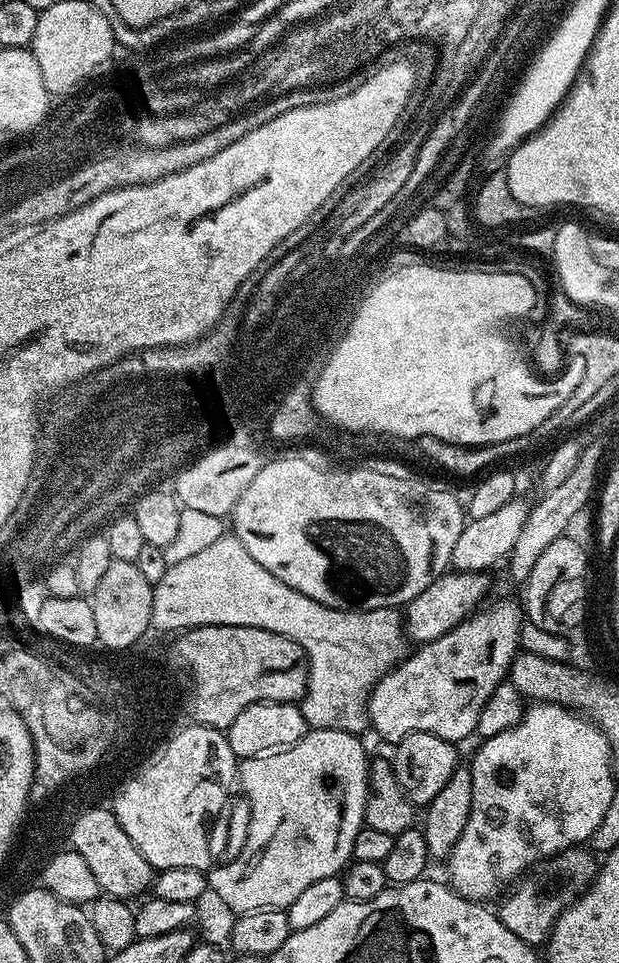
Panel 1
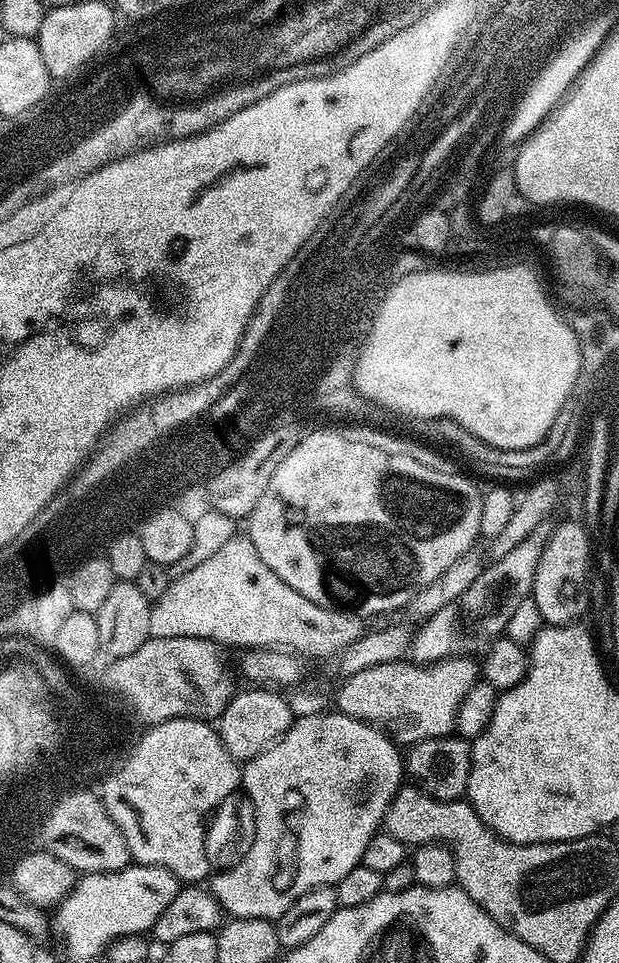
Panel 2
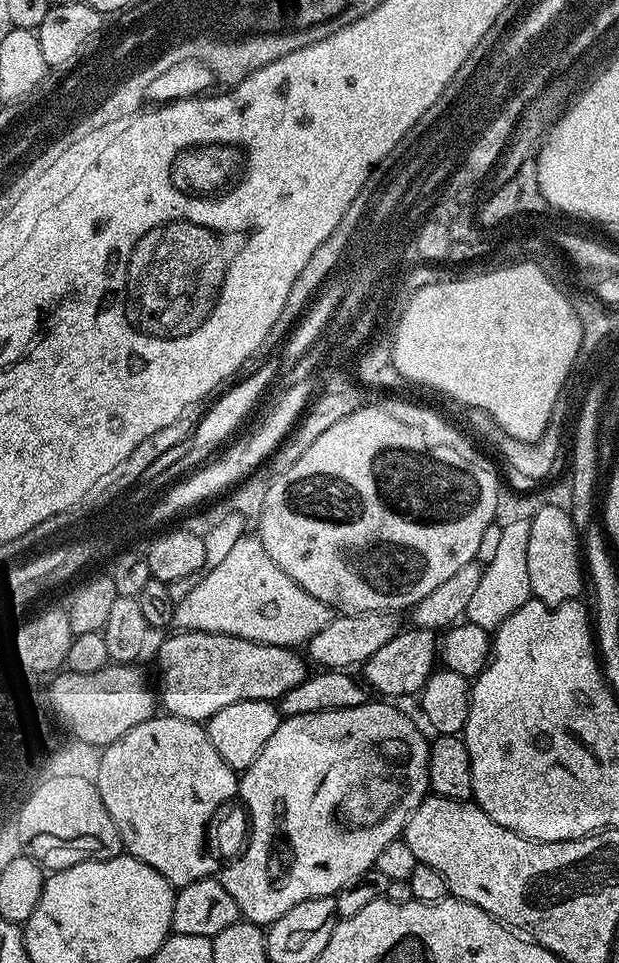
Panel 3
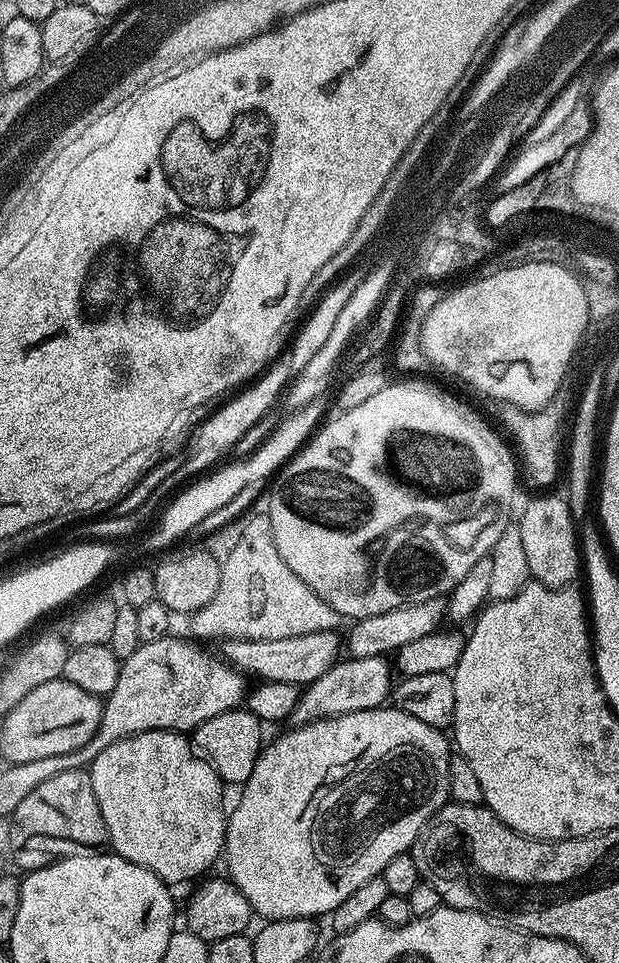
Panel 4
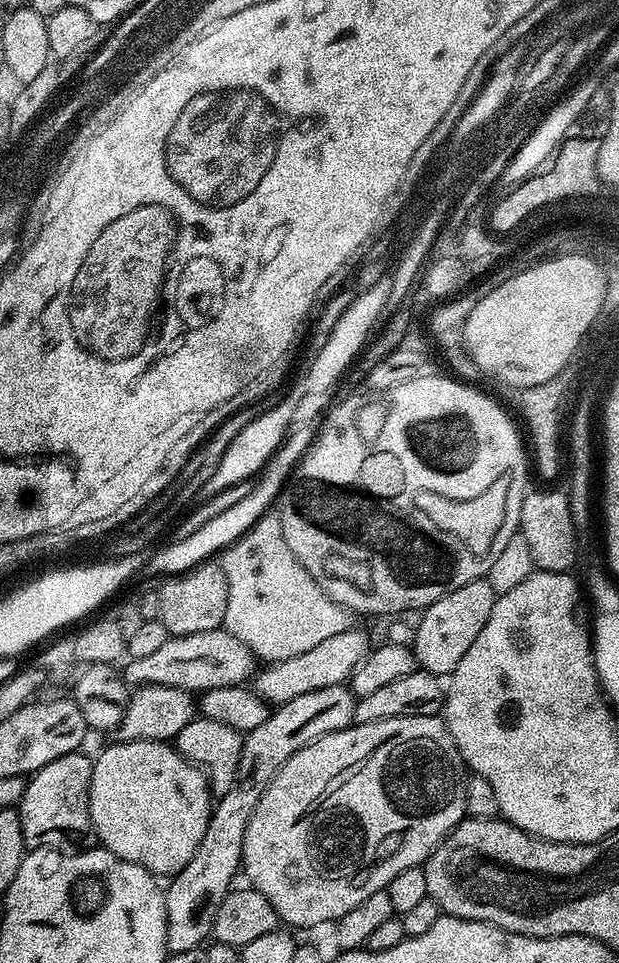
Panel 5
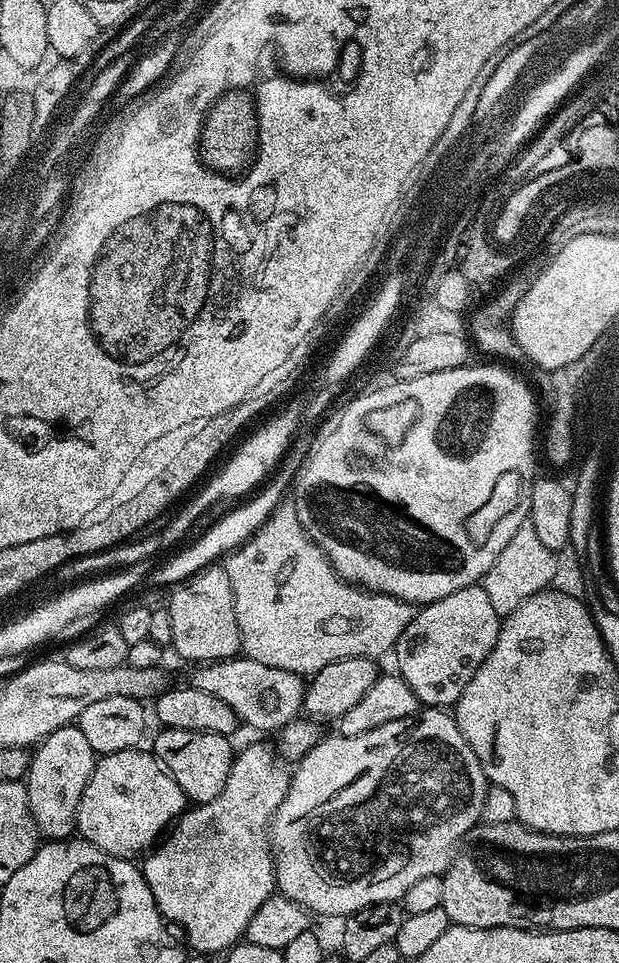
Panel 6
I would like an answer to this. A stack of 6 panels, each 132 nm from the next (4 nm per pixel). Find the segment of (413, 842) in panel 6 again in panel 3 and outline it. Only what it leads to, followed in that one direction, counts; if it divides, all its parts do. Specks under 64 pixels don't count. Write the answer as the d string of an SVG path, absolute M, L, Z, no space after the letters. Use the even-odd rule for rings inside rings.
M365 702L354 706L353 708L331 708L328 712L315 712L314 714L302 714L301 716L284 716L280 721L278 730L274 730L274 735L270 737L270 742L266 742L266 746L262 746L262 754L258 754L258 758L254 758L254 762L238 780L238 796L245 808L248 809L248 822L250 831L248 834L248 843L244 845L244 851L239 856L235 857L231 862L225 863L219 869L218 879L222 886L226 886L226 890L230 893L230 898L234 898L234 902L238 902L238 910L243 919L250 921L252 924L267 926L272 924L278 918L282 918L282 914L286 914L286 910L290 910L294 906L298 906L298 902L306 902L310 898L318 898L319 896L335 896L337 892L342 890L342 886L346 886L346 882L354 882L354 878L358 878L358 874L369 872L371 868L376 867L376 859L378 854L382 854L382 850L386 846L390 846L390 842L401 839L406 822L410 818L410 814L414 814L414 810L418 810L418 806L424 801L424 797L429 795L428 787L428 745L429 741L424 740L422 733L416 729L416 724L408 716L403 716L398 709L395 708L395 703L380 702L384 704L371 704Z

